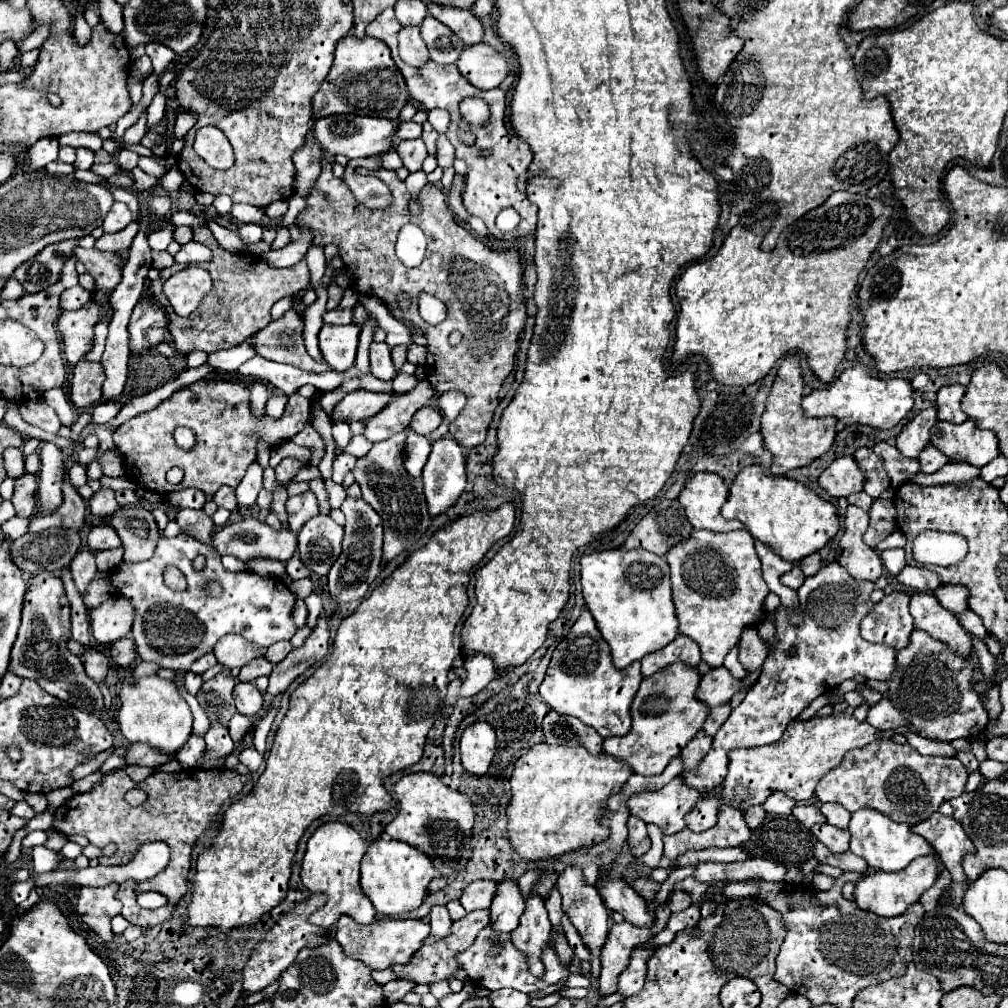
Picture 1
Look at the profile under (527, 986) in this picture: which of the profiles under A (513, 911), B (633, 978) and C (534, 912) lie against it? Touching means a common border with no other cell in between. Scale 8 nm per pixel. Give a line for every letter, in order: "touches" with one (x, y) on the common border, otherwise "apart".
A: touches (497, 931)
B: apart
C: touches (527, 961)

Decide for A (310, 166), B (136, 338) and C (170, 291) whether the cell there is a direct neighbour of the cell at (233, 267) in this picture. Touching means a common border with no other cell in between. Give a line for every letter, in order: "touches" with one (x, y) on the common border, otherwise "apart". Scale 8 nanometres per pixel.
A: apart
B: touches (162, 309)
C: touches (201, 299)

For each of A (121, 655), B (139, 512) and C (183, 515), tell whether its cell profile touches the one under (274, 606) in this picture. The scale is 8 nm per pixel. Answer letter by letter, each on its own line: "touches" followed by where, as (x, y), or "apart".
A: touches (135, 647)
B: touches (148, 558)
C: touches (195, 538)

